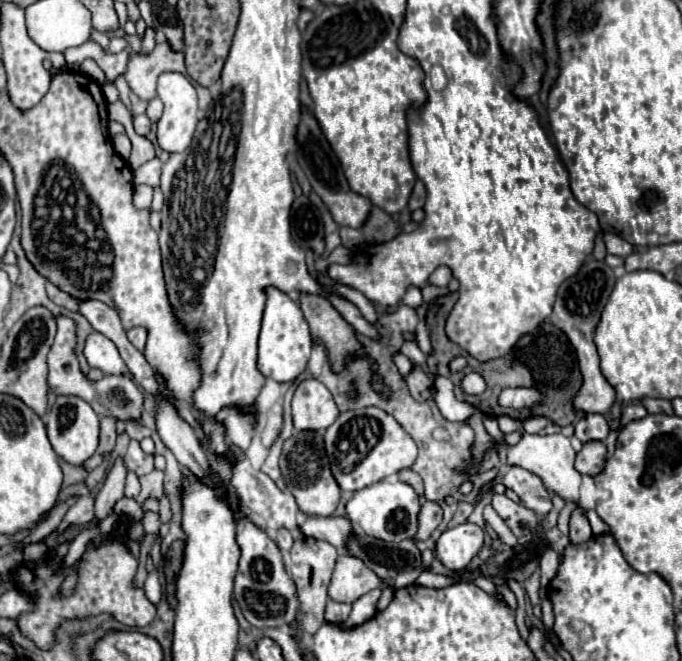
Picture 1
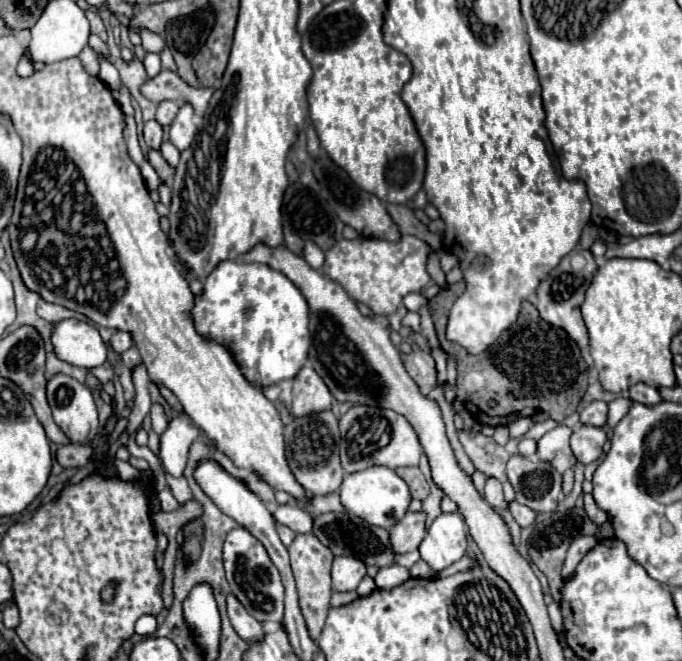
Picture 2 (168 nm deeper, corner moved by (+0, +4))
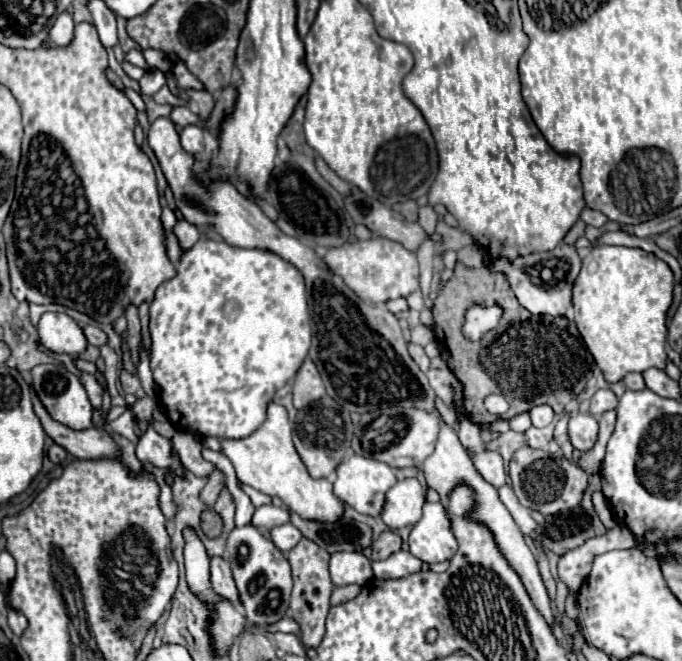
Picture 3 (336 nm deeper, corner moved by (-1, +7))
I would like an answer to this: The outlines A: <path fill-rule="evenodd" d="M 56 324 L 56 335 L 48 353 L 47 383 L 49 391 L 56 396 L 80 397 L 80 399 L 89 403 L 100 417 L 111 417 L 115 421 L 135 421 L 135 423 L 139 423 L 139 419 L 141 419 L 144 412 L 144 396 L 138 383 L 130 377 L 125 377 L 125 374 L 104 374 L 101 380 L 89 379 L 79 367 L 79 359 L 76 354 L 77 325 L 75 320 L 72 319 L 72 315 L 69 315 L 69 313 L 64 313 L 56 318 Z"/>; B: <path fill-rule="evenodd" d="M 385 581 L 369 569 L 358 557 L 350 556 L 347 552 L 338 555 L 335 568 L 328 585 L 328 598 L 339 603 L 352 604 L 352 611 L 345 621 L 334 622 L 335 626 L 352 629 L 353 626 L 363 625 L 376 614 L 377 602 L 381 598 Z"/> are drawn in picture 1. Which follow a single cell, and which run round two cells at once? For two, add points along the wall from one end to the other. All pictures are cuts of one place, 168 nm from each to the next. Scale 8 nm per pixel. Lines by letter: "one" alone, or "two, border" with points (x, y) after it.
A: one
B: two, border (381, 589), (376, 587), (365, 592), (352, 604)

